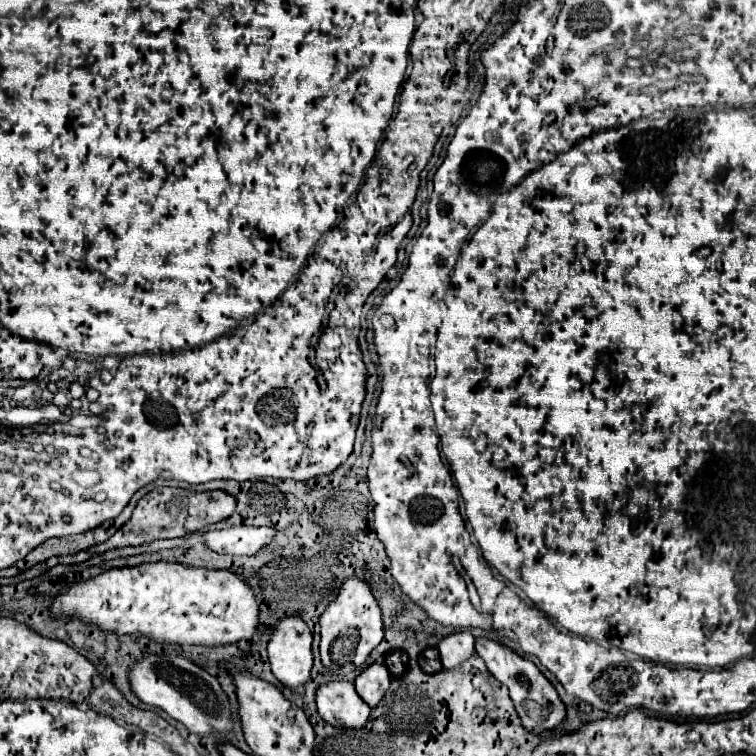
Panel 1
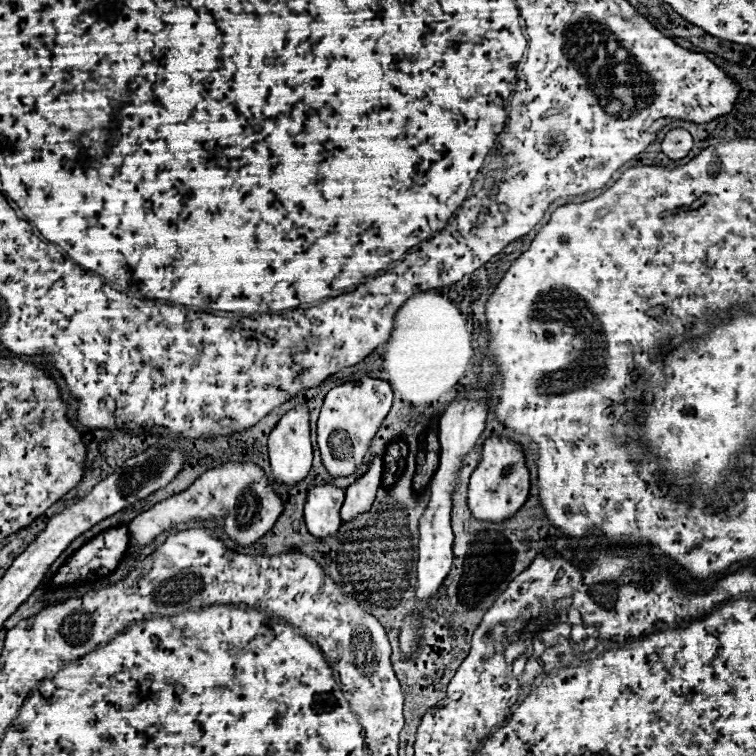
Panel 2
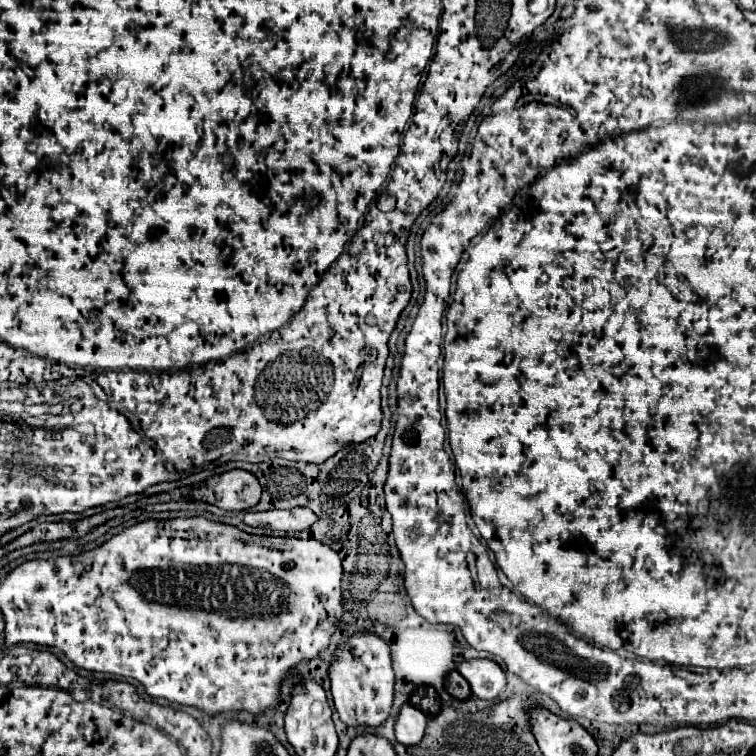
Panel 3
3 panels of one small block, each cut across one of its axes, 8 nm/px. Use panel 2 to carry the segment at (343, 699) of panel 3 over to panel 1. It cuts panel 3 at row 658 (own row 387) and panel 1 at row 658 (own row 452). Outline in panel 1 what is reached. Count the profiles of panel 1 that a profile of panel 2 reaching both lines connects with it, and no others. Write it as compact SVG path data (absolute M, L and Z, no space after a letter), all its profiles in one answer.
M358 576L346 578L338 590L336 600L330 602L320 616L322 664L336 674L348 674L356 670L360 664L364 664L368 654L382 642L382 638L384 638L382 614L370 590L370 584Z

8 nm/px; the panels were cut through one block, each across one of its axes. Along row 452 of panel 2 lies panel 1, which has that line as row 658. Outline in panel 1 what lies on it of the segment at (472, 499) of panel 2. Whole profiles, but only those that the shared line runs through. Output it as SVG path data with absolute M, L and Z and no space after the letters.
M476 638L476 652L486 662L490 674L510 688L510 698L514 700L516 712L528 732L542 734L546 730L556 728L566 718L566 708L558 698L556 688L542 676L542 672L536 668L534 662L518 656L512 648L490 638Z

